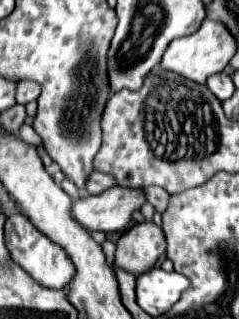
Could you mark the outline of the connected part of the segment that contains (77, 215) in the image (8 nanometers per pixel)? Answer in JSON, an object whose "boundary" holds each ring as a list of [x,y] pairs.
{"boundary":[[[113,186],[97,196],[79,198],[71,206],[71,216],[89,232],[117,232],[123,230],[131,214],[143,204],[141,190],[127,190]]]}

